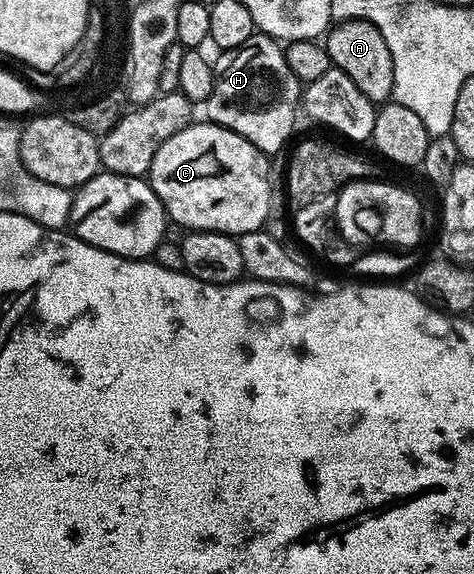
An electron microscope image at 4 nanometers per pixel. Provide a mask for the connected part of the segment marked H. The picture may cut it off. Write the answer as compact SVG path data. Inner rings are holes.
M255 32L238 49L228 49L217 54L213 62L214 85L212 95L204 102L211 122L236 131L267 155L281 154L282 144L294 133L294 120L300 117L300 98L303 82L292 75L288 67L285 48L265 33Z

